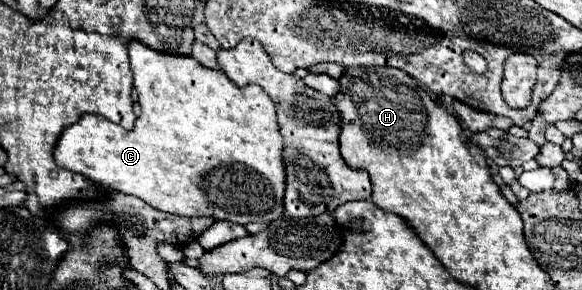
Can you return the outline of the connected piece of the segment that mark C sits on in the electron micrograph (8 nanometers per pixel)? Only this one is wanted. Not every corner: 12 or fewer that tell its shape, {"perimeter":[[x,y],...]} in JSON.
{"perimeter":[[127,47],[143,111],[57,165],[173,215],[283,215],[271,97]]}

